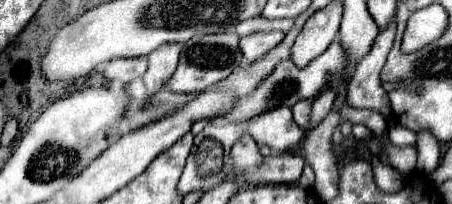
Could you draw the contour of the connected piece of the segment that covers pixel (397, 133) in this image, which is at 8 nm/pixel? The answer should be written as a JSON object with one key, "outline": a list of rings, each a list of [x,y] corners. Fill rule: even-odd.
{"outline":[[[390,120],[390,124],[388,124],[388,138],[398,148],[402,148],[402,146],[414,146],[416,132],[412,132],[412,130],[404,128],[404,126],[398,126],[396,120]]]}

